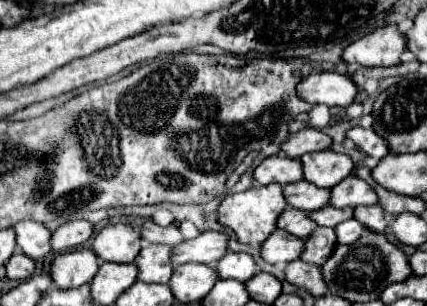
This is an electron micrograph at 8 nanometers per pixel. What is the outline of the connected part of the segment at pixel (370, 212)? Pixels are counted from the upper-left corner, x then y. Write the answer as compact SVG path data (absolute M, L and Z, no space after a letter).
M375 204L375 206L357 206L355 212L353 212L353 218L359 220L371 232L385 234L387 220L385 220L385 214L383 214L383 210L381 210L379 204Z

